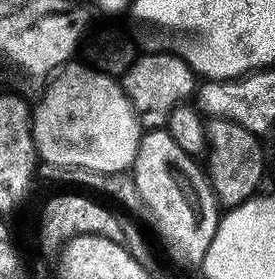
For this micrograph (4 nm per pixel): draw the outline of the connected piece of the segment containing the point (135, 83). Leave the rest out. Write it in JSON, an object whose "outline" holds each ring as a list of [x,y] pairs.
{"outline":[[[169,52],[150,53],[154,54],[138,56],[130,70],[120,78],[122,90],[146,132],[167,129],[174,109],[187,105],[196,94],[196,75],[184,59]]]}

